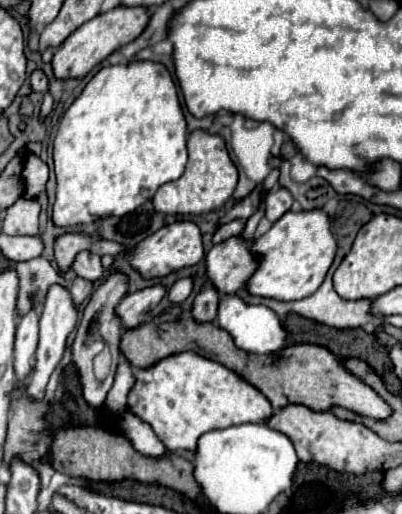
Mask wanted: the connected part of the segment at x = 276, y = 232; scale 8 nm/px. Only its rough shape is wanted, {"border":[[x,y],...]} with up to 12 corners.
{"border":[[324,209],[288,211],[254,241],[248,291],[312,295],[336,255]]}

